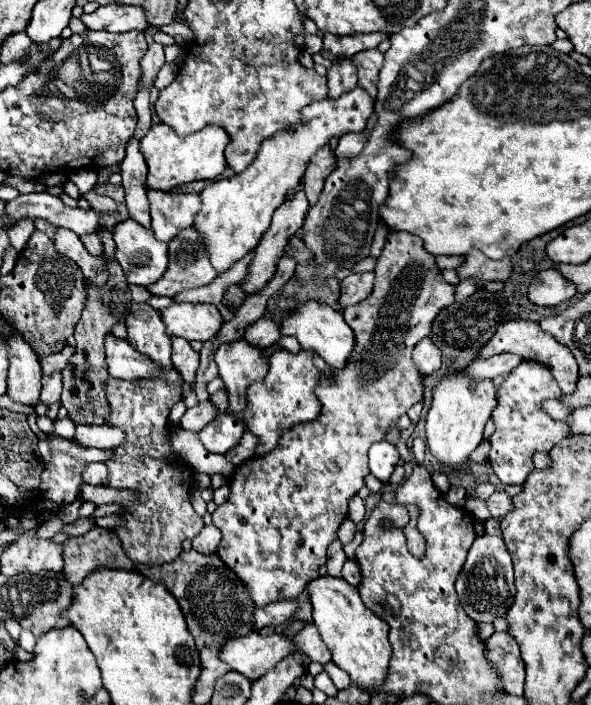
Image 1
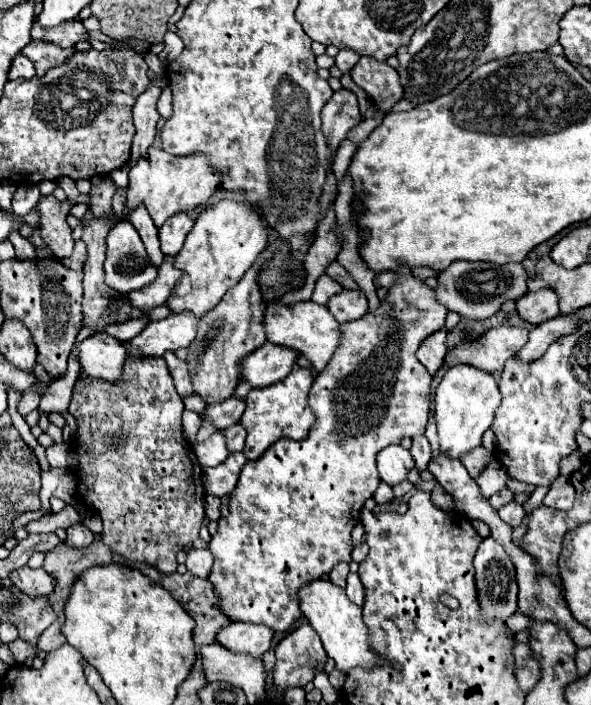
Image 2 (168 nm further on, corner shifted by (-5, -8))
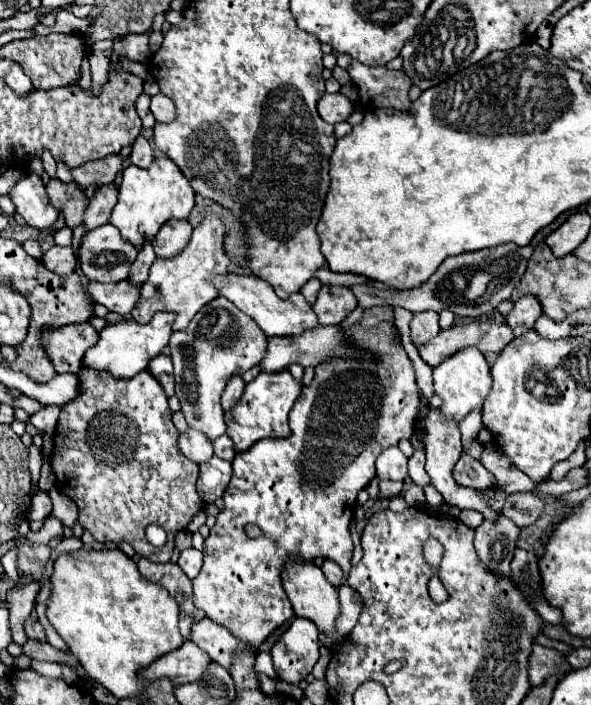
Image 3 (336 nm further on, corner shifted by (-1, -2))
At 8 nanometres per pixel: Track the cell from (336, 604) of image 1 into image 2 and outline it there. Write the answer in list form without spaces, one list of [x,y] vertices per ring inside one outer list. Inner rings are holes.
[[[314,580],[310,584],[304,584],[304,588],[300,588],[298,598],[300,598],[302,614],[308,618],[310,626],[322,638],[324,650],[336,662],[338,670],[348,672],[354,666],[372,668],[372,664],[382,662],[382,658],[368,648],[368,628],[364,628],[362,622],[362,608],[352,604],[344,590],[336,588],[328,580]]]

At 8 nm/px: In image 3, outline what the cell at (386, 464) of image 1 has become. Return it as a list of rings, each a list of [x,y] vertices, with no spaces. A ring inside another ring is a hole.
[[[390,446],[376,458],[378,480],[404,480],[408,476],[406,456],[398,446]]]

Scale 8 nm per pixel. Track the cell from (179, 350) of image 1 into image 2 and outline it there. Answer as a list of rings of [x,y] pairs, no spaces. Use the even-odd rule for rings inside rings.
[[[166,352],[164,354],[164,360],[166,360],[168,370],[170,370],[170,376],[174,380],[176,392],[182,398],[184,396],[190,396],[192,394],[192,384],[190,384],[190,372],[188,372],[188,366],[184,364],[184,360],[178,360],[174,352]]]

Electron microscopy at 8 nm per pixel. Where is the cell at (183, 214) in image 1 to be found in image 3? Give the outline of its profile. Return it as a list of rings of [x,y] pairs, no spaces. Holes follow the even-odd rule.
[[[168,220],[152,240],[156,256],[172,258],[188,244],[190,234],[192,234],[192,226],[188,224],[188,220]]]

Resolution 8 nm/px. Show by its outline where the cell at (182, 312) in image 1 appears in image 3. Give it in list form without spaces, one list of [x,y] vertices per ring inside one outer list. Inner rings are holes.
[[[158,312],[152,316],[148,324],[138,324],[136,320],[120,322],[120,324],[108,324],[100,332],[100,340],[96,346],[92,346],[84,356],[84,366],[96,368],[96,370],[108,370],[116,378],[132,378],[140,370],[148,366],[148,362],[162,352],[164,346],[168,346],[170,336],[174,334],[172,322],[176,320],[176,314],[172,312]]]

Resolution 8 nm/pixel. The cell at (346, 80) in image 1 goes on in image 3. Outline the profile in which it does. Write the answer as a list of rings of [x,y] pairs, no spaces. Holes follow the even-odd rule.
[[[342,92],[324,94],[318,100],[318,112],[324,122],[338,124],[338,122],[348,120],[348,116],[352,114],[352,102]]]

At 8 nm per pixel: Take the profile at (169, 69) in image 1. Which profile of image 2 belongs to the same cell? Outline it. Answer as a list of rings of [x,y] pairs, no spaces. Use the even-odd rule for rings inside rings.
[[[164,84],[162,88],[162,94],[158,98],[158,104],[156,104],[156,110],[162,118],[170,118],[172,116],[172,92],[170,92],[170,86]]]

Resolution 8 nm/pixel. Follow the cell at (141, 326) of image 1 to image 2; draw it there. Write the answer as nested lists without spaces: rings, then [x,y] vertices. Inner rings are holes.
[[[140,358],[140,360],[128,360],[124,364],[124,372],[122,378],[116,382],[106,382],[106,380],[98,380],[98,378],[88,378],[88,376],[78,376],[76,386],[74,386],[74,394],[70,400],[70,408],[68,412],[76,418],[78,424],[78,442],[70,442],[70,452],[74,454],[78,468],[72,468],[78,486],[76,486],[76,496],[82,498],[86,502],[86,506],[90,506],[94,512],[98,512],[98,516],[104,522],[104,532],[102,532],[102,542],[108,544],[108,548],[112,548],[114,552],[122,554],[126,560],[130,562],[146,562],[150,566],[154,566],[156,570],[164,572],[164,574],[172,574],[176,572],[178,564],[176,564],[176,554],[184,548],[188,548],[194,540],[198,540],[198,532],[204,520],[204,488],[202,488],[202,468],[192,452],[190,442],[182,436],[182,412],[184,412],[184,404],[182,398],[178,396],[172,378],[168,376],[168,368],[164,368],[164,360],[162,358]]]

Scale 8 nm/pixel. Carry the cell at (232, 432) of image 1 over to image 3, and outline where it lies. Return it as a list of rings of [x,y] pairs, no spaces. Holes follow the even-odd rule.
[[[192,428],[180,434],[178,446],[186,458],[190,458],[192,462],[198,462],[198,464],[208,462],[208,458],[212,458],[212,454],[214,454],[212,442],[208,442],[208,438],[204,438],[204,434],[200,434],[198,430],[192,430]]]

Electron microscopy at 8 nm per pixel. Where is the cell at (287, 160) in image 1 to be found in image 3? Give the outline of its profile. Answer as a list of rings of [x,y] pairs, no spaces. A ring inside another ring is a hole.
[[[214,212],[206,214],[204,220],[194,228],[188,246],[174,258],[156,258],[150,268],[150,278],[144,282],[140,290],[140,300],[132,310],[132,316],[140,324],[148,324],[156,312],[176,312],[178,318],[174,322],[174,330],[182,330],[194,318],[194,314],[208,304],[210,300],[218,298],[220,292],[214,286],[216,276],[224,276],[230,270],[232,258],[224,250],[226,226],[222,218]]]

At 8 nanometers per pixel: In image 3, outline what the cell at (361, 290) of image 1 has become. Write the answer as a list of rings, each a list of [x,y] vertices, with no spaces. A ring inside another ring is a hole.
[[[322,286],[322,290],[318,292],[318,300],[314,302],[314,312],[318,314],[320,324],[332,326],[340,324],[356,306],[358,300],[350,288]]]

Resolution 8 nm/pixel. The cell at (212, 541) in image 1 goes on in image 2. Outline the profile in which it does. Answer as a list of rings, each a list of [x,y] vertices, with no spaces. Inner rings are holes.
[[[208,548],[202,550],[188,550],[188,560],[186,560],[186,570],[192,572],[198,578],[206,578],[210,568],[212,568],[212,554]]]

